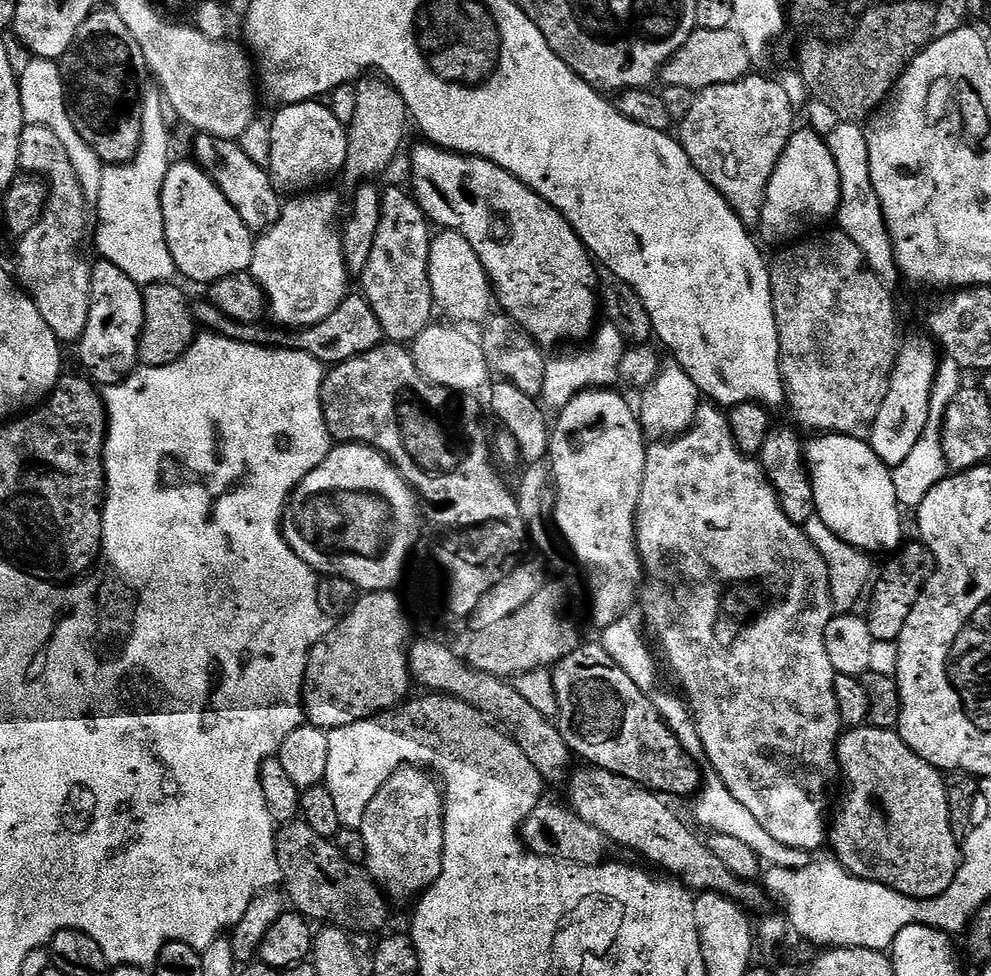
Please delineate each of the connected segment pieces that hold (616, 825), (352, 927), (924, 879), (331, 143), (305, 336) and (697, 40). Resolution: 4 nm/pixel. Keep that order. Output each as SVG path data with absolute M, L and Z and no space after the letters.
M591 766L581 767L581 772L573 771L568 784L568 800L572 811L582 818L582 822L590 822L590 826L598 826L602 834L613 845L621 844L640 856L645 856L652 864L657 864L669 877L675 878L693 893L717 892L729 896L735 904L745 910L760 908L766 899L766 892L759 883L743 880L730 870L715 856L703 839L699 840L684 825L684 820L671 808L669 801L662 798L661 793L643 788L638 782L630 782L630 778L622 778L622 774L610 774L610 770L602 770Z
M297 818L277 831L276 853L284 875L283 891L291 907L309 921L324 920L320 922L352 934L376 932L387 922L390 900L384 889L361 865L350 862L333 841L322 838L322 834L314 834L303 819Z
M871 726L850 728L841 735L840 741L836 743L836 762L839 775L842 777L842 780L844 776L845 782L848 783L848 789L845 790L844 797L840 800L840 805L837 808L835 805L834 811L830 816L830 831L827 843L830 845L830 848L832 844L833 850L836 851L832 851L834 859L849 874L860 879L881 883L882 886L889 887L890 890L900 891L904 895L909 895L910 898L938 898L938 894L945 892L950 886L950 882L954 882L954 878L960 869L960 857L962 855L961 841L954 834L952 823L950 822L950 810L948 809L948 799L946 798L948 785L940 769L930 766L930 762L918 758L918 754L914 754L914 750L910 750L910 746L906 746L906 742L901 738L899 731L890 728L873 728Z
M327 103L285 104L279 110L281 112L270 120L272 184L281 194L304 194L343 169L348 157L348 134Z
M349 294L330 314L330 318L322 318L309 328L297 328L287 333L286 341L289 349L297 352L309 352L325 366L335 366L350 358L358 358L358 354L366 354L366 350L374 350L385 343L386 337L382 330L382 322L378 322L378 314L370 306L370 302L362 294Z
M735 27L726 30L702 30L697 28L686 42L664 64L663 83L667 86L686 86L691 92L701 92L710 86L722 86L726 82L738 82L753 71L754 58L746 50L746 42Z

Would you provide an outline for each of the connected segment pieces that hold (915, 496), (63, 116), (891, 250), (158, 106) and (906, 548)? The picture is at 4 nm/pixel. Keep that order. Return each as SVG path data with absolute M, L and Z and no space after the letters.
M943 357L936 369L934 386L931 388L930 409L927 414L926 428L922 432L914 449L910 450L910 455L904 462L893 467L892 481L894 482L895 496L898 498L901 507L910 507L910 510L918 508L927 494L949 475L950 469L943 453L942 434L944 428L946 410L949 409L950 402L957 397L960 389L964 386L962 381L963 369L958 366L958 362L948 357Z
M32 58L29 61L29 64L24 69L21 67L18 72L20 101L24 111L25 124L37 124L54 130L54 134L58 134L62 146L66 146L66 154L70 154L70 162L77 174L84 175L85 172L88 176L94 175L99 168L102 168L102 162L96 157L94 150L90 150L90 146L86 146L86 138L82 138L82 134L74 126L72 113L68 110L64 79L60 73L59 63L55 60L39 58Z
M841 122L834 134L826 137L830 154L838 166L841 176L841 200L838 211L839 231L845 232L862 250L870 270L890 290L896 290L902 284L900 268L896 264L896 247L892 245L890 230L886 226L886 218L882 214L882 206L878 194L874 190L874 182L870 176L870 150L866 142L866 131L859 123Z
M152 86L145 87L143 102L142 142L138 146L138 154L129 164L107 165L100 176L100 193L96 200L94 196L94 236L96 232L96 248L103 259L114 262L114 266L118 266L118 270L122 270L122 274L129 276L135 284L147 286L171 281L177 275L177 270L166 242L162 218L162 186L166 182L168 165L174 160L172 140L168 137L168 120L164 117L166 104L161 93Z
M923 542L915 543L905 543L889 559L893 560L881 572L879 569L878 575L875 577L874 587L870 592L872 601L868 604L866 619L870 626L870 634L876 640L895 642L900 639L902 626L906 626L906 618L910 618L910 610L914 610L914 602L918 602L924 584L934 571L932 555L928 547Z

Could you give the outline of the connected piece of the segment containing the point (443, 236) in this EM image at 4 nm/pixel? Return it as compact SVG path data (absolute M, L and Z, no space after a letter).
M440 230L433 235L428 273L432 298L439 311L441 308L450 319L465 320L468 324L487 321L494 308L492 284L478 254L474 254L474 246L460 232Z

